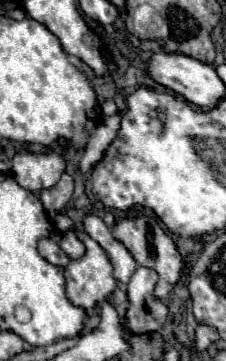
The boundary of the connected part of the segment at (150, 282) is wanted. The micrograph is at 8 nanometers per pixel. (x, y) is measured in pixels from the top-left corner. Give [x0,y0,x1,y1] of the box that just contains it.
[126,266,166,332]

